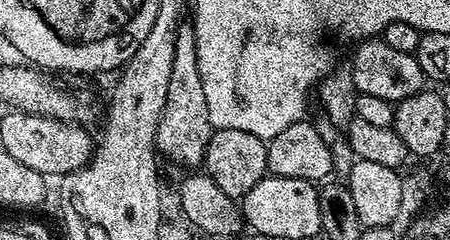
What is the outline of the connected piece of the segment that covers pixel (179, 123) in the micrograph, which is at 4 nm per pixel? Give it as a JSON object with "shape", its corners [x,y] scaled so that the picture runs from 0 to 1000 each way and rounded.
{"shape":[[[409,88],[393,121],[384,292],[376,317],[376,388],[367,388],[367,454],[349,521],[344,625],[364,667],[371,658],[398,696],[449,700],[460,658],[460,608],[471,542],[469,458],[456,421],[456,354],[447,354],[447,288],[438,288],[433,100]]]}

